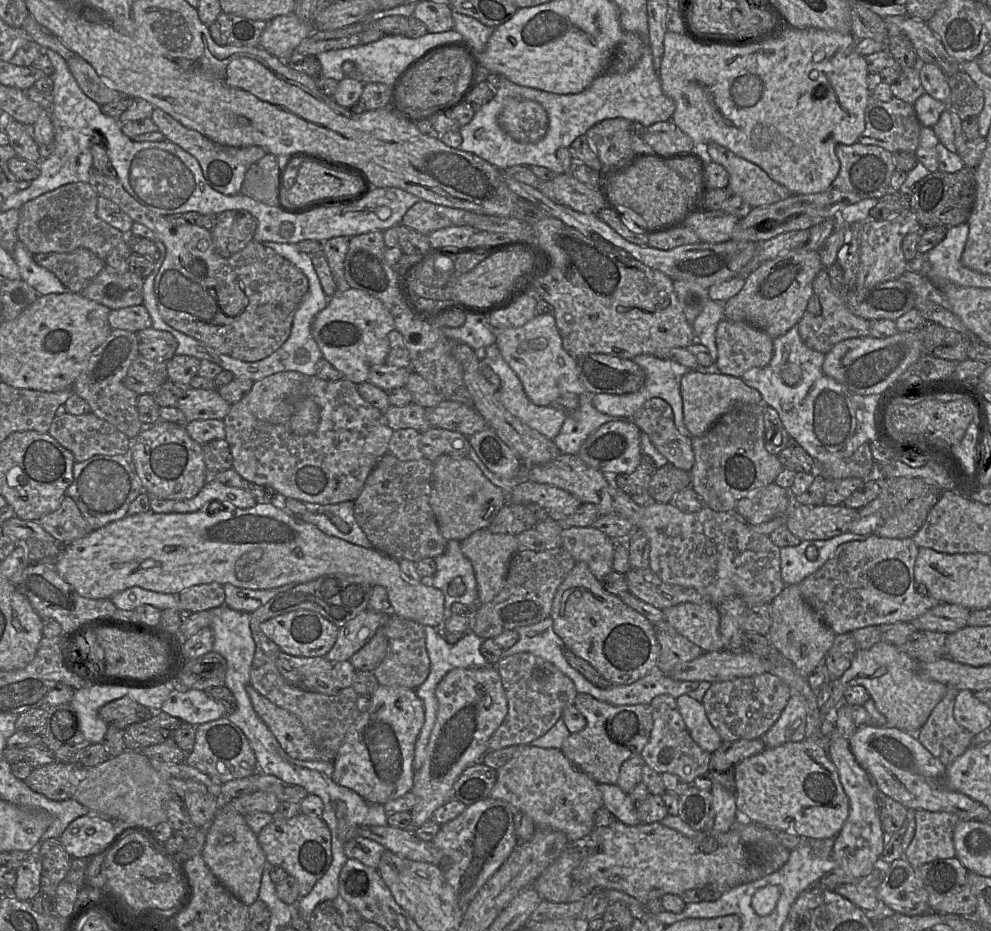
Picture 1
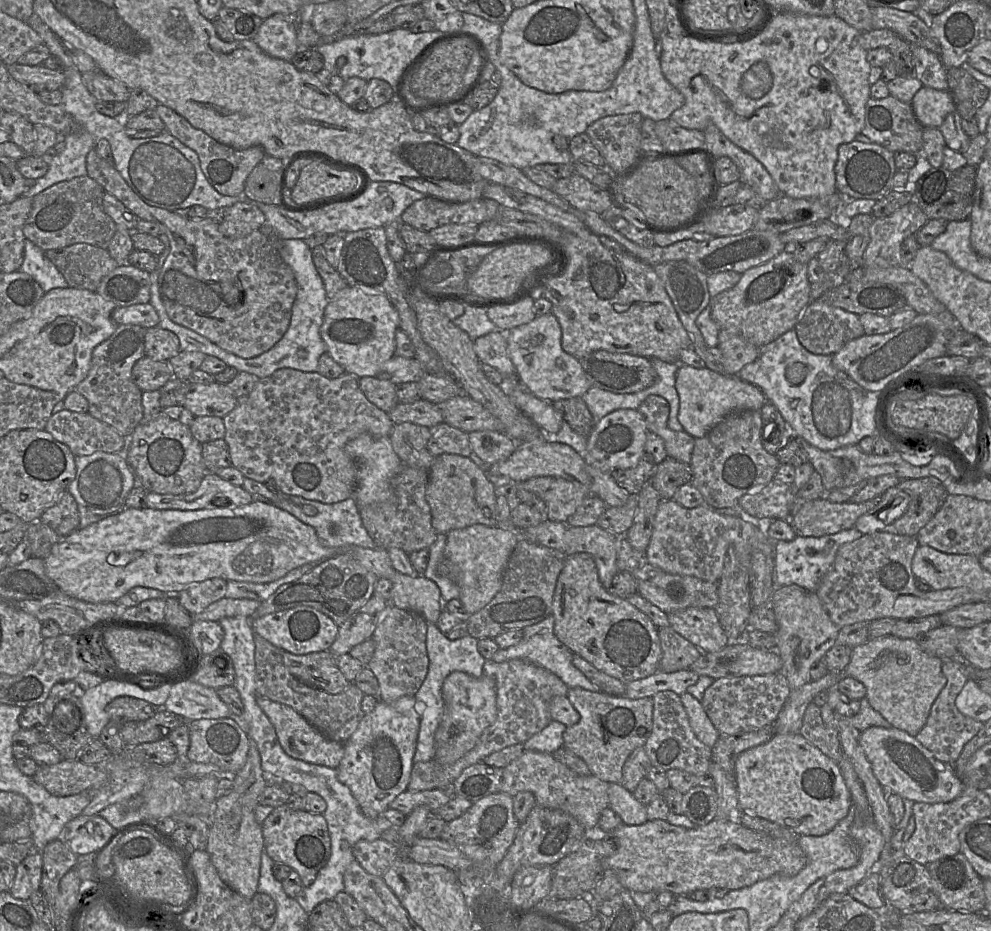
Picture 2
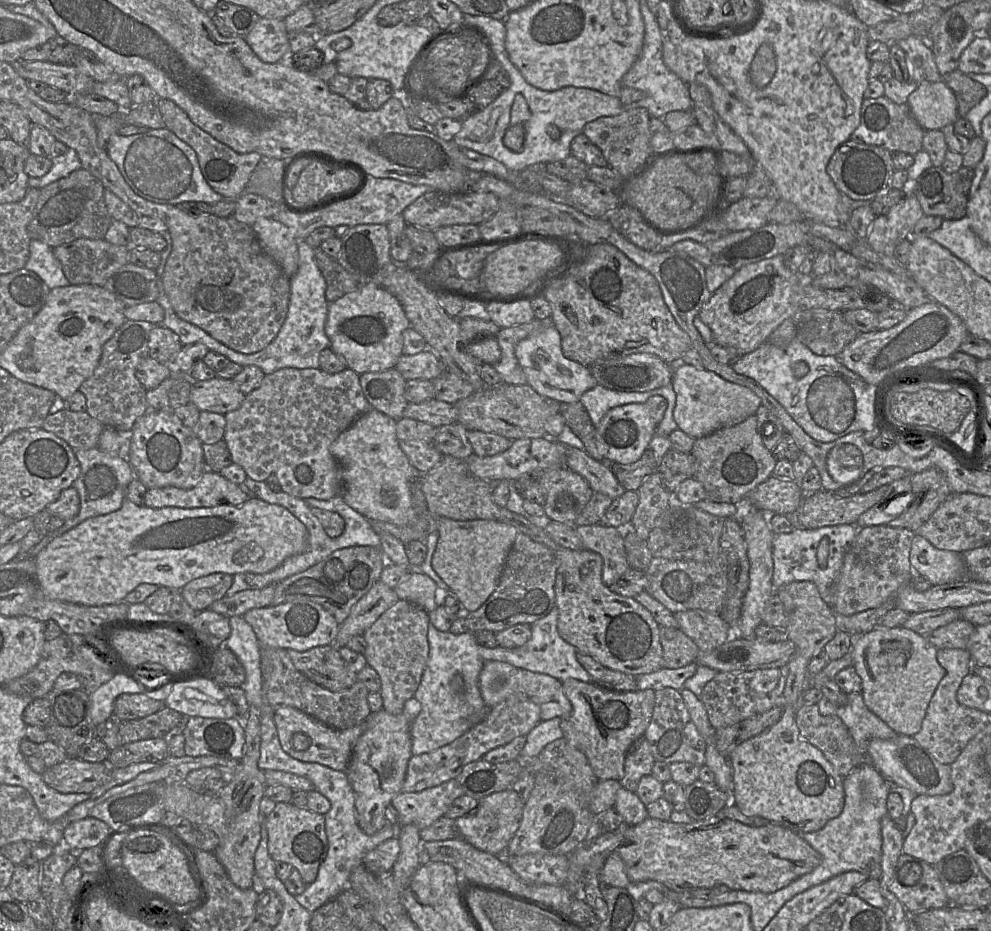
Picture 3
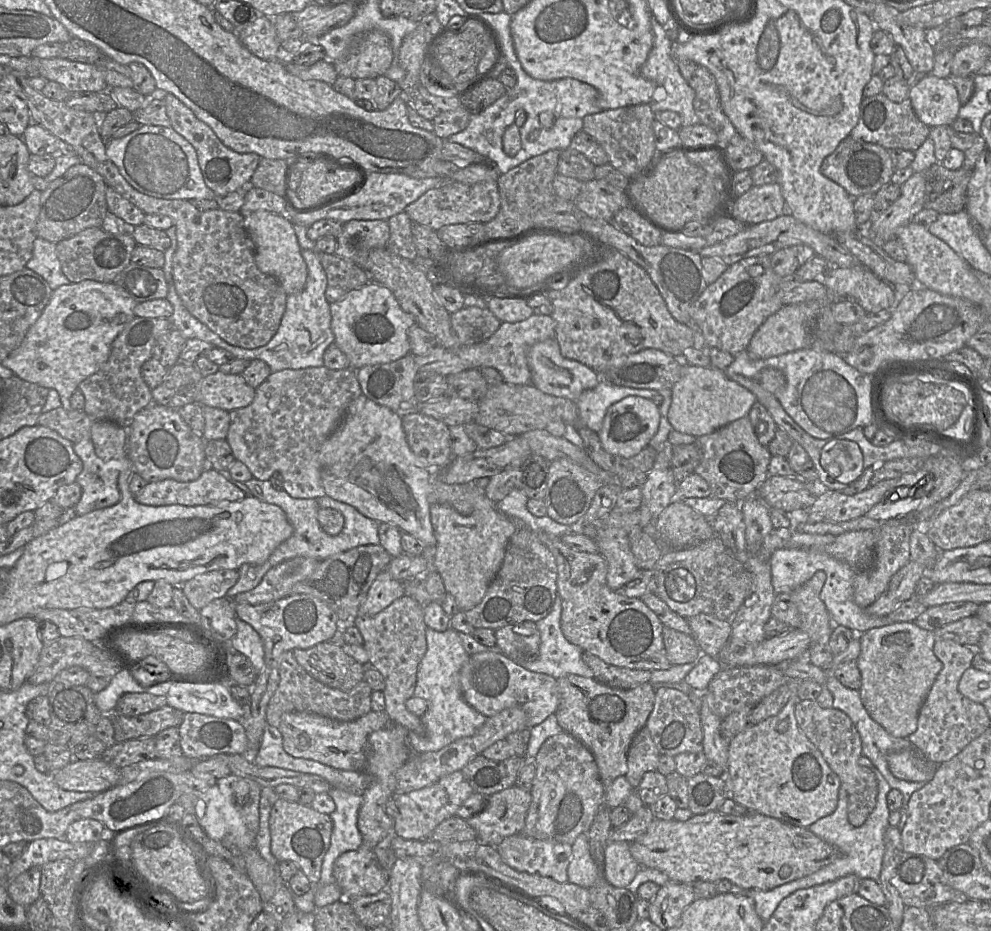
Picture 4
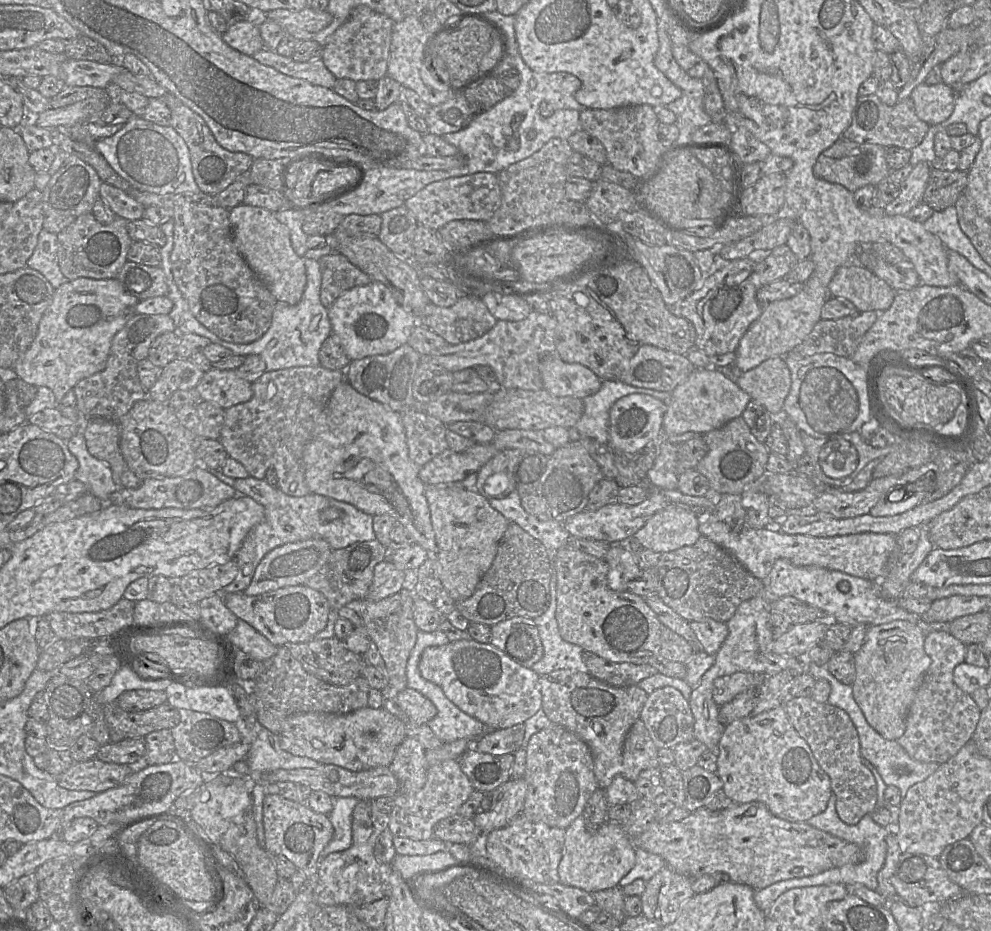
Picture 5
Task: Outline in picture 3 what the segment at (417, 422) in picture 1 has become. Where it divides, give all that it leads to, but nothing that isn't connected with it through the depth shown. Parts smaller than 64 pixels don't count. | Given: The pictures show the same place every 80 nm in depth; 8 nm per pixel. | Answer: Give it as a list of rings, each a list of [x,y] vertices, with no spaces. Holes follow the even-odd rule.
[[[430,399],[418,404],[408,404],[403,417],[419,420],[434,427],[457,423],[456,410],[453,404]]]

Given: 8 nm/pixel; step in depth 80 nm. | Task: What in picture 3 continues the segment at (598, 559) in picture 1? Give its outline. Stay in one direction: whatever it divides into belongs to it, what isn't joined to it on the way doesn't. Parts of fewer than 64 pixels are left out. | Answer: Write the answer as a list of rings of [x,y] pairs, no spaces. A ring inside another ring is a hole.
[[[603,523],[576,526],[583,549],[597,552],[603,558],[602,579],[610,587],[629,568],[623,529]]]

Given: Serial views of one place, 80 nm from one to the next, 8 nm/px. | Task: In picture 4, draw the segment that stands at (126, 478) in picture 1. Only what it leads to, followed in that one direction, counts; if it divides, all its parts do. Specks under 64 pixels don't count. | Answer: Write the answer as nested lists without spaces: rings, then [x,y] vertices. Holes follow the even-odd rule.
[[[90,439],[73,444],[73,450],[82,462],[82,470],[75,481],[82,489],[81,498],[75,506],[78,515],[117,504],[121,499],[118,490],[120,462],[99,458]]]

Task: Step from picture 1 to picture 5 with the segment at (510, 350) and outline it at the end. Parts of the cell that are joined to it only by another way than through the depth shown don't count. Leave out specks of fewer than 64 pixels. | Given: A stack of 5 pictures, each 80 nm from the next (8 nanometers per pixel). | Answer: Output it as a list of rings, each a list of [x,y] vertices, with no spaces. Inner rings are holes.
[[[556,353],[543,359],[540,366],[543,389],[557,397],[583,399],[595,394],[602,380],[580,363],[567,363]]]

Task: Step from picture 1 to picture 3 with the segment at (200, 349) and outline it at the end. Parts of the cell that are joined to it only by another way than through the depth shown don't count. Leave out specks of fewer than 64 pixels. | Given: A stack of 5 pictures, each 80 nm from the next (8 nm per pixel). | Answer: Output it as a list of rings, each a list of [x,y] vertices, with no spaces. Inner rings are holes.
[[[168,230],[161,232],[167,242],[166,248],[161,252],[161,261],[155,270],[159,296],[157,302],[164,309],[163,326],[175,332],[182,345],[201,343],[211,351],[228,358],[230,362],[242,367],[254,365],[259,367],[265,375],[279,369],[293,367],[297,369],[320,367],[320,353],[330,347],[331,342],[325,333],[325,325],[328,318],[329,302],[326,299],[326,280],[315,262],[315,248],[306,243],[305,239],[297,239],[299,251],[299,268],[297,273],[290,278],[290,301],[288,314],[276,338],[263,350],[253,354],[236,352],[211,337],[198,326],[187,322],[174,312],[174,309],[164,291],[162,283],[164,267],[172,250],[172,238]]]

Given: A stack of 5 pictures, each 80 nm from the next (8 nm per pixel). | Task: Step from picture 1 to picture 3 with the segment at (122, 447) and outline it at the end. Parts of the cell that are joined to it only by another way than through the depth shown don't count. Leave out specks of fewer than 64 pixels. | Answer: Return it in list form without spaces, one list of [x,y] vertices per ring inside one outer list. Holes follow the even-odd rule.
[[[64,408],[49,414],[42,428],[67,442],[73,450],[88,450],[98,448],[99,437],[105,427],[86,411]]]

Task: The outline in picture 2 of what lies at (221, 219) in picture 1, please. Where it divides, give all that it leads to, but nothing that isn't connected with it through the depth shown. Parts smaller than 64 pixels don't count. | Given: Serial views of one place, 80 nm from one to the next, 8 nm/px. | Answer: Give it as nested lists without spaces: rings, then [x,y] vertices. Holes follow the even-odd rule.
[[[237,202],[225,209],[219,230],[230,239],[242,238],[263,227],[265,220],[265,215],[256,205]]]

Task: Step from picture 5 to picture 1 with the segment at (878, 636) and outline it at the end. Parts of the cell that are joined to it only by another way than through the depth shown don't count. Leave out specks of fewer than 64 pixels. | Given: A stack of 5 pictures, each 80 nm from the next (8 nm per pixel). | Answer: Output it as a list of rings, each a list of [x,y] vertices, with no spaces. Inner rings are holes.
[[[880,641],[870,649],[858,650],[852,657],[850,667],[843,675],[833,681],[827,680],[832,686],[831,695],[828,701],[821,707],[822,721],[825,718],[833,717],[838,707],[843,704],[844,692],[851,686],[863,686],[869,693],[870,699],[874,702],[877,710],[885,716],[887,726],[902,731],[916,734],[928,720],[935,706],[941,701],[947,692],[948,687],[940,682],[932,681],[919,673],[919,662],[915,661],[892,644]]]

